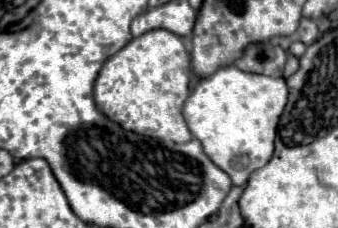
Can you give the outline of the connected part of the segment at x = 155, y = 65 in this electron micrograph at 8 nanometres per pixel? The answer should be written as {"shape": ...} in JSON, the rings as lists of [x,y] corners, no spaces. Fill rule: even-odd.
{"shape":[[[155,29],[131,39],[119,53],[107,59],[95,81],[95,103],[103,115],[127,131],[187,143],[191,131],[181,111],[189,97],[189,81],[191,55],[185,51],[181,37],[167,29]]]}

